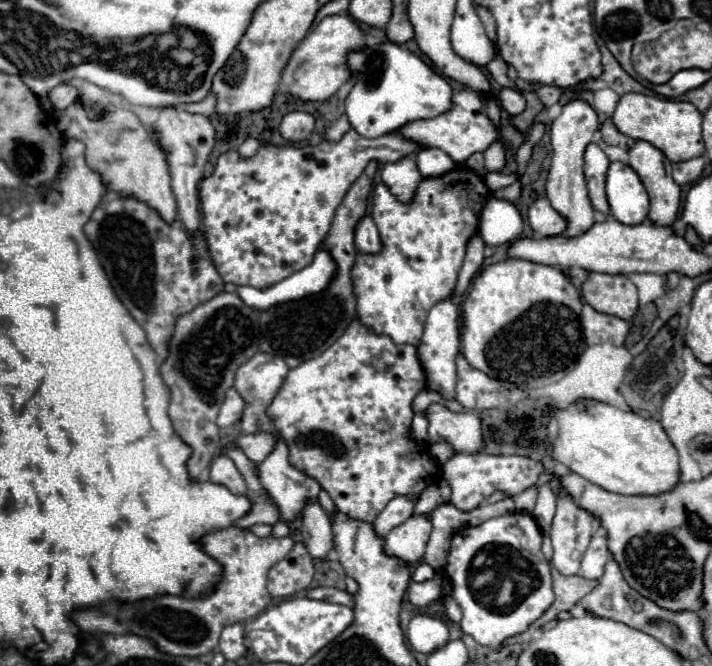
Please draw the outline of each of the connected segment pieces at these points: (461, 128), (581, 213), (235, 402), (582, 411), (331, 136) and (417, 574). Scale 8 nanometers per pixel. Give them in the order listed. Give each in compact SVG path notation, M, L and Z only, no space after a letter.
M462 89L462 91L454 93L452 99L454 99L454 101L452 101L452 107L450 107L446 113L442 113L442 115L438 115L438 117L434 117L434 119L418 119L418 121L412 121L412 123L400 127L398 133L400 133L404 139L408 139L408 141L412 141L412 143L416 143L416 145L438 147L438 149L442 149L444 153L448 153L456 163L462 165L472 153L476 153L476 151L486 151L486 147L488 147L492 141L498 139L498 131L494 129L492 121L488 119L488 115L486 115L486 111L484 111L482 99L480 99L474 91Z
M572 101L564 105L562 115L552 123L550 129L552 165L546 181L546 195L552 207L556 207L556 211L568 219L568 231L564 231L564 235L582 235L588 231L588 227L592 227L592 223L596 223L584 179L584 151L592 143L594 131L598 131L598 115L584 101Z
M228 389L216 423L220 427L230 427L230 425L234 425L234 423L240 421L242 411L244 411L244 399L240 399L240 393L236 389Z
M572 403L566 411L556 413L556 419L560 429L550 455L590 483L620 495L662 495L680 483L678 451L656 419L644 419L634 411L622 411L604 403Z
M342 115L330 129L324 131L324 139L326 139L326 141L340 141L348 129L350 129L350 123L348 123L348 119Z
M422 563L422 565L418 565L416 567L416 571L414 571L414 575L412 575L412 579L414 581L428 581L428 579L434 579L434 569L430 567L430 565L426 565L426 563Z

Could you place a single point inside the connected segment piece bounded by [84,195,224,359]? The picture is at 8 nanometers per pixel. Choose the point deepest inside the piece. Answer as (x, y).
(152, 273)

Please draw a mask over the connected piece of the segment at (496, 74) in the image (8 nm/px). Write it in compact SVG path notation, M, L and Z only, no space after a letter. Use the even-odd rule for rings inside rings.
M500 53L488 63L488 69L490 69L490 73L492 73L492 77L502 85L502 87L512 87L512 89L518 89L516 85L514 85L514 81L510 81L508 79L508 75L506 75L506 63L504 63L504 59L500 57Z

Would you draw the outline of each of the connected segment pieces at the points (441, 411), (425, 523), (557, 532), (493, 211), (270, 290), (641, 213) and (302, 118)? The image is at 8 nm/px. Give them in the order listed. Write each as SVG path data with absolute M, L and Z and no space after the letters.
M442 405L426 409L430 419L428 443L446 441L456 453L480 453L484 449L482 421L474 413L452 413Z
M424 515L410 517L388 533L384 539L384 553L404 563L418 563L424 557L430 533L432 523Z
M560 493L550 539L554 547L552 565L562 575L576 575L580 571L582 555L598 527L600 523L594 515L578 509L568 495Z
M490 197L480 215L480 237L488 247L512 243L524 227L518 207L504 199Z
M320 247L312 265L304 267L302 271L296 271L294 275L264 289L248 285L238 287L238 295L244 303L248 303L248 307L256 311L268 311L268 307L276 307L280 303L296 299L306 299L308 295L324 291L324 287L332 283L332 275L336 275L336 263L332 263L332 255L328 255L328 251Z
M612 161L606 173L606 195L612 215L624 225L638 225L648 215L648 193L626 163Z
M292 111L284 115L280 133L288 141L304 141L314 131L314 117L306 111Z

